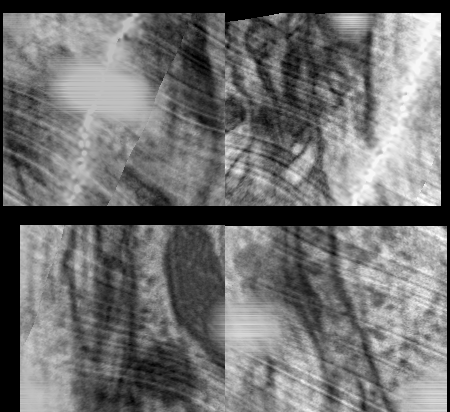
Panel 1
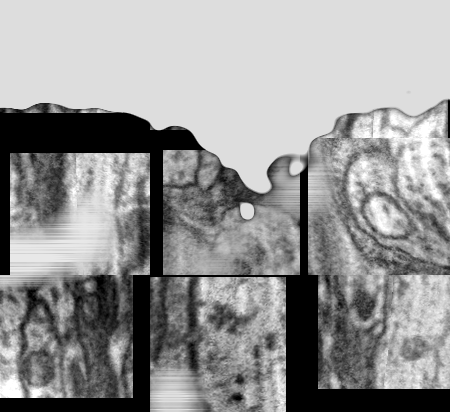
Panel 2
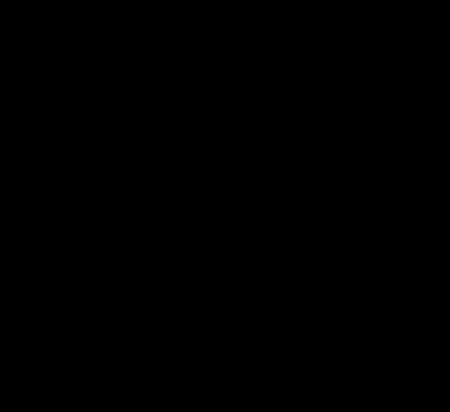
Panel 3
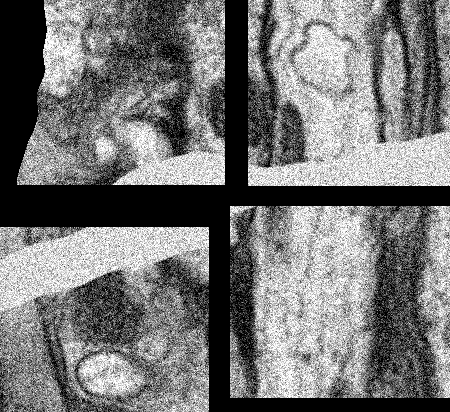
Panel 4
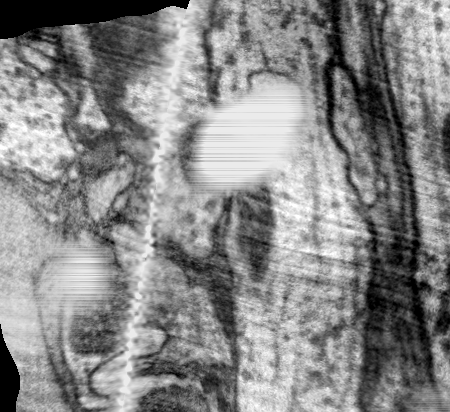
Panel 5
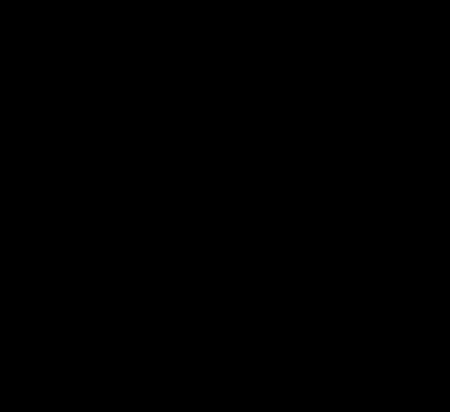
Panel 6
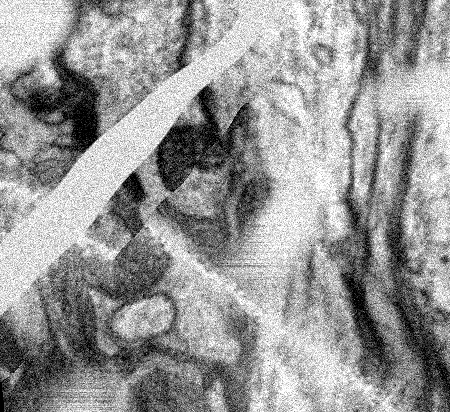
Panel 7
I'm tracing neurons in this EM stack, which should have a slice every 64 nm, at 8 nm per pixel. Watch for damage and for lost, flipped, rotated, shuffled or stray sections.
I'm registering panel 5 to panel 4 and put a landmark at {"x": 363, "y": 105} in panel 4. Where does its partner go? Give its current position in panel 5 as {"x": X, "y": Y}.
{"x": 319, "y": 144}

